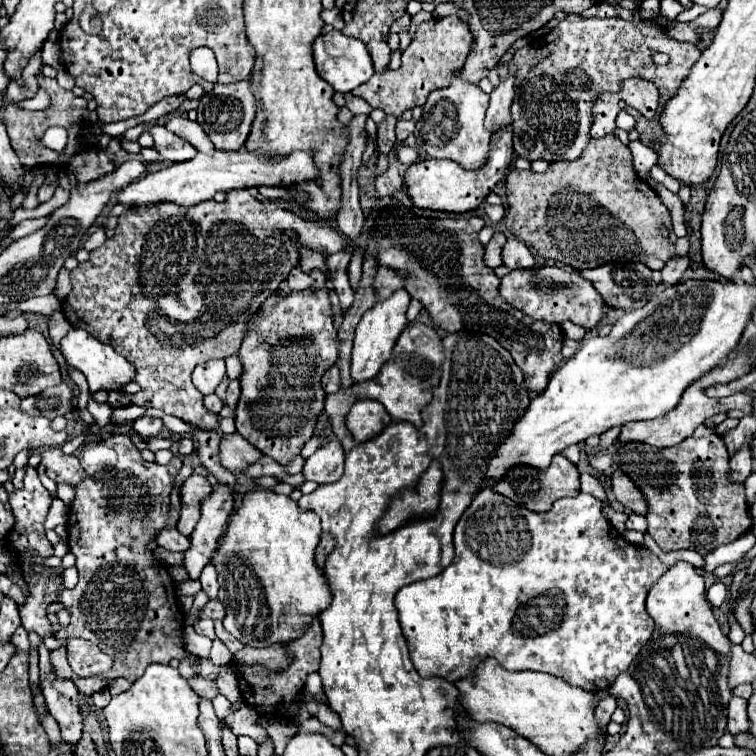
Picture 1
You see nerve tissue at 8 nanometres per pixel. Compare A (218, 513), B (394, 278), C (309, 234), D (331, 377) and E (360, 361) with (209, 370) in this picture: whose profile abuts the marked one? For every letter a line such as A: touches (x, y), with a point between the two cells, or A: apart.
A: apart
B: apart
C: touches (195, 368)
D: apart
E: apart

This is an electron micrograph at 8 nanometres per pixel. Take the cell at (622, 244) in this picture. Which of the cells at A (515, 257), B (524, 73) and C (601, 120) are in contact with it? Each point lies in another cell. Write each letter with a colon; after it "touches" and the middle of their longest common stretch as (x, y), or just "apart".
A: touches (523, 241)
B: touches (572, 159)
C: touches (601, 137)

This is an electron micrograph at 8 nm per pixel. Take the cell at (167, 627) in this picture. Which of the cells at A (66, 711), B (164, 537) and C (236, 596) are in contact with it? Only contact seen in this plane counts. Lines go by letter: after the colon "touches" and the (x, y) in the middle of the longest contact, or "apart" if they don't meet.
A: touches (66, 680)
B: touches (158, 531)
C: apart

